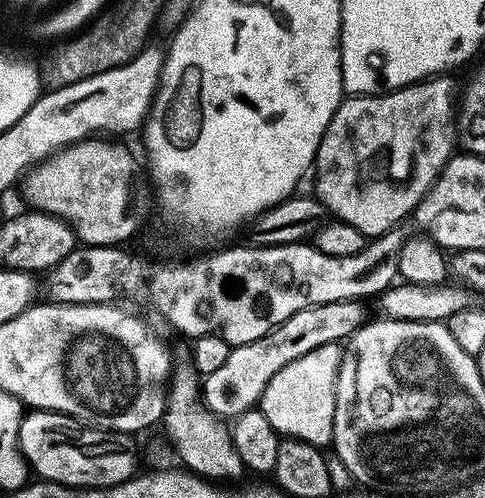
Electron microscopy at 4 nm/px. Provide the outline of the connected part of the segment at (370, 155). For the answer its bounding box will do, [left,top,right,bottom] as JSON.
[315,76,455,239]

